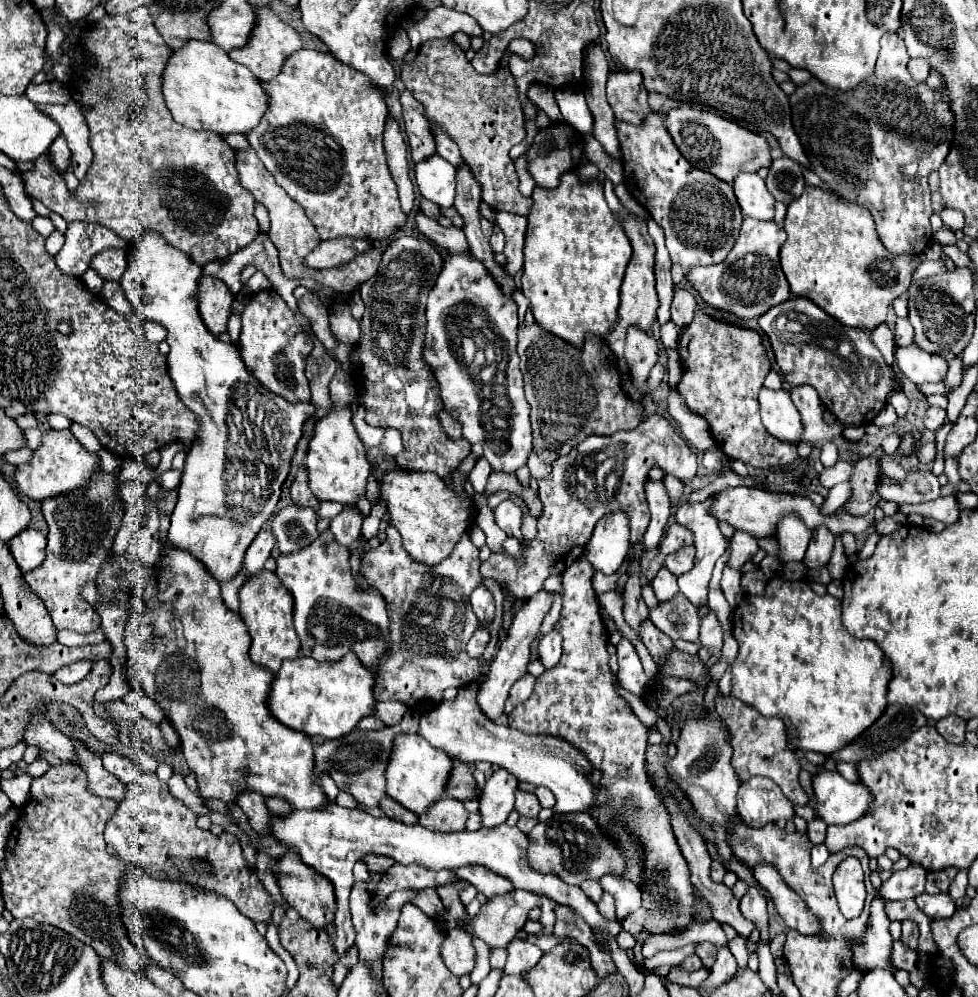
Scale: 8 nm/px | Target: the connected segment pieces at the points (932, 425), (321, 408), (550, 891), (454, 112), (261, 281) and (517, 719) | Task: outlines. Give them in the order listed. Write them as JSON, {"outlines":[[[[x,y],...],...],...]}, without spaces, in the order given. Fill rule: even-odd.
{"outlines":[[[[929,407],[929,411],[925,413],[925,427],[929,431],[937,431],[943,423],[945,423],[945,409]]],[[[315,343],[313,351],[307,357],[307,379],[311,383],[311,401],[317,407],[317,419],[325,417],[331,409],[329,401],[329,383],[337,371],[337,361],[327,355],[325,347]]],[[[337,803],[327,805],[321,811],[301,811],[293,809],[291,815],[279,819],[273,817],[273,833],[275,837],[295,847],[303,863],[313,867],[317,873],[327,877],[337,895],[337,913],[335,913],[335,951],[341,955],[345,949],[349,949],[355,943],[353,923],[349,917],[349,891],[355,881],[351,881],[351,869],[353,865],[367,853],[379,853],[393,857],[401,865],[423,865],[427,869],[459,869],[466,865],[483,865],[509,881],[517,885],[517,889],[527,889],[533,893],[541,893],[555,901],[557,905],[565,905],[579,913],[595,933],[599,933],[603,939],[613,939],[617,933],[621,933],[621,923],[615,919],[607,919],[599,913],[597,905],[583,893],[581,887],[565,885],[561,877],[555,873],[537,873],[531,869],[527,859],[527,845],[529,837],[519,831],[517,827],[499,825],[497,829],[479,829],[477,831],[461,831],[453,833],[439,833],[425,829],[423,825],[401,825],[401,821],[393,821],[391,817],[373,817],[359,809],[345,809]]],[[[453,37],[445,39],[431,39],[421,45],[419,55],[413,63],[403,63],[403,73],[401,79],[407,89],[415,93],[415,99],[423,103],[425,115],[429,123],[439,123],[445,127],[445,131],[451,135],[451,139],[459,145],[463,161],[471,167],[473,175],[479,179],[483,187],[483,201],[489,203],[495,211],[511,211],[517,215],[529,215],[529,209],[533,207],[533,197],[521,195],[517,187],[517,173],[513,167],[513,161],[509,159],[509,149],[525,139],[525,129],[523,129],[523,109],[519,103],[517,95],[517,85],[515,79],[509,71],[509,57],[513,53],[505,51],[501,65],[497,73],[493,75],[481,75],[477,73],[471,63],[465,57],[465,51],[453,41]]],[[[255,273],[255,275],[249,279],[247,289],[257,293],[257,291],[261,291],[261,289],[273,289],[273,285],[269,285],[269,281],[267,281],[267,277],[265,277],[263,273]]],[[[583,557],[573,561],[569,565],[569,569],[566,569],[561,575],[562,593],[565,593],[565,597],[563,597],[561,621],[557,623],[557,629],[563,633],[563,655],[553,669],[549,669],[537,677],[533,695],[525,703],[517,705],[515,711],[509,715],[509,727],[519,729],[521,733],[527,733],[527,735],[547,733],[547,735],[563,737],[571,745],[577,745],[589,757],[589,761],[593,763],[595,769],[603,771],[603,779],[601,779],[601,785],[597,791],[599,805],[601,807],[611,805],[617,811],[615,817],[619,821],[623,821],[625,827],[633,835],[639,837],[639,841],[645,845],[645,851],[647,851],[645,869],[647,869],[647,875],[653,875],[653,877],[647,877],[647,883],[643,883],[643,889],[649,891],[649,893],[645,893],[643,907],[653,909],[653,915],[647,919],[645,929],[649,933],[667,933],[673,929],[683,929],[689,923],[689,919],[693,919],[695,889],[689,881],[687,861],[683,859],[679,845],[675,841],[675,835],[673,835],[673,829],[669,823],[669,813],[659,803],[657,793],[653,791],[651,783],[647,781],[647,773],[645,773],[647,727],[637,719],[629,701],[617,693],[615,675],[609,669],[609,653],[607,653],[609,631],[599,615],[597,593],[591,587],[593,575],[595,575],[593,565],[589,565],[589,561],[583,561]]]]}

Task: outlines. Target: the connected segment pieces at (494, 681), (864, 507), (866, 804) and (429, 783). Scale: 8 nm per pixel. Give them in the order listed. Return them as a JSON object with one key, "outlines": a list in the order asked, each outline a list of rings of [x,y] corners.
{"outlines":[[[[541,589],[539,593],[535,593],[517,613],[515,613],[515,619],[513,619],[513,625],[509,629],[509,635],[507,639],[501,643],[495,659],[491,661],[491,669],[487,673],[487,681],[483,685],[479,685],[479,695],[477,695],[477,703],[481,707],[481,711],[489,717],[489,719],[497,719],[501,713],[503,713],[503,705],[505,705],[505,699],[509,697],[509,689],[511,685],[523,677],[527,673],[527,665],[529,665],[529,659],[531,659],[531,643],[539,637],[539,629],[541,629],[541,623],[543,623],[543,617],[549,613],[553,605],[553,593],[547,591],[547,589]]],[[[873,453],[871,457],[863,457],[855,463],[855,473],[849,479],[853,487],[853,497],[845,503],[851,515],[865,515],[869,509],[875,509],[877,501],[881,501],[881,495],[877,491],[881,475],[883,469],[879,461],[879,453]]],[[[821,771],[813,777],[817,815],[829,825],[853,823],[871,809],[873,793],[861,783],[851,783],[839,773]]],[[[399,735],[387,767],[387,795],[415,813],[425,813],[437,799],[445,795],[445,783],[453,769],[453,759],[431,747],[421,735]]]]}

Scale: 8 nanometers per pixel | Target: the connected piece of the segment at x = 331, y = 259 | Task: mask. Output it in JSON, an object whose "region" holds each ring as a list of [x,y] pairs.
{"region":[[[339,237],[333,241],[321,241],[321,245],[309,253],[305,263],[313,269],[341,267],[353,261],[353,257],[373,247],[373,241],[357,241],[357,237]]]}

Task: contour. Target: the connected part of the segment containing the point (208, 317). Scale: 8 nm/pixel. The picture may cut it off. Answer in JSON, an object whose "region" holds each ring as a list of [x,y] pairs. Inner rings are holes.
{"region":[[[209,275],[201,277],[199,289],[199,311],[207,329],[213,335],[225,333],[235,295],[229,291],[227,285],[223,285],[223,281]]]}

